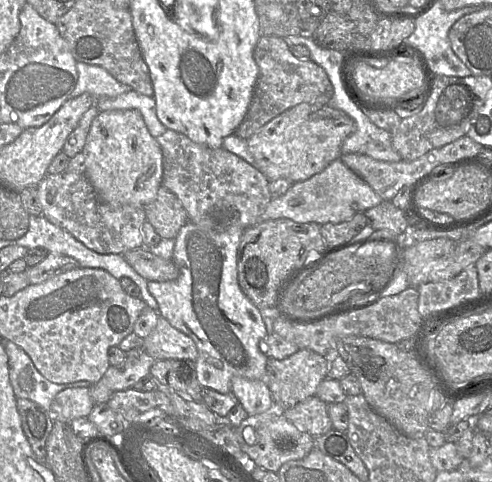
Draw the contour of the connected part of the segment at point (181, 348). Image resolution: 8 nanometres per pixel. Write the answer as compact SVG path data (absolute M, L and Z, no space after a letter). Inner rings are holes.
M163 316L151 333L144 338L144 351L154 360L195 360L198 350L195 342L174 328Z

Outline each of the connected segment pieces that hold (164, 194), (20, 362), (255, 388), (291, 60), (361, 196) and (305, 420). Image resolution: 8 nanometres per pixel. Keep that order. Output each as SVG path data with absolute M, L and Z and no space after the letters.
M161 185L153 201L144 206L146 220L161 238L175 239L188 216L177 196Z
M1 338L8 356L9 379L17 399L29 399L49 411L54 397L68 388L90 388L92 383L77 381L55 384L47 380L35 367L27 353L14 342Z
M234 376L231 379L231 392L236 396L249 416L273 409L273 398L263 380Z
M260 36L253 56L259 74L247 113L234 133L238 137L249 139L266 123L298 104L327 104L332 98L333 86L325 70L311 59L295 57L283 38Z
M338 158L320 173L304 181L292 183L284 195L271 199L259 217L259 222L287 218L296 223L340 223L351 219L356 213L379 205L382 201L367 182Z
M315 395L286 409L283 415L311 436L319 437L333 429L327 406Z

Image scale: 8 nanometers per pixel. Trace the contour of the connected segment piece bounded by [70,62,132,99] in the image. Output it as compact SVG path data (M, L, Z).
M77 62L76 68L78 80L70 98L84 93L92 95L95 99L114 98L132 90L130 86L120 83L100 66Z

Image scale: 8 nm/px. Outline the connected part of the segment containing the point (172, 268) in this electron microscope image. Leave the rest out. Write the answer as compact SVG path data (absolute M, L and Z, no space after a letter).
M145 247L122 254L127 263L147 281L170 281L179 276L179 269L172 259L154 255Z

